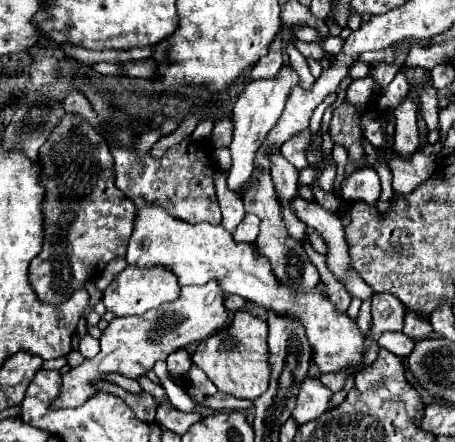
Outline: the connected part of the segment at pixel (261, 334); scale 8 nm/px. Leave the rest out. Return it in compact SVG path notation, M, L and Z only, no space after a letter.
M241 310L235 312L231 324L221 332L201 340L191 356L193 364L201 368L217 390L233 394L235 398L255 400L269 384L269 350L267 350L267 322Z

